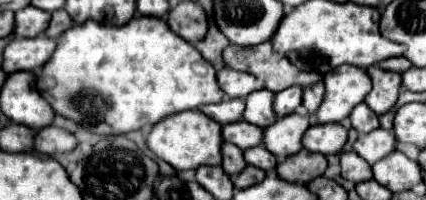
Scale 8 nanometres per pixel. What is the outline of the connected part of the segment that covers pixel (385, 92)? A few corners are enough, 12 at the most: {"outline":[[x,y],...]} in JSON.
{"outline":[[367,67],[373,91],[365,103],[387,113],[399,97],[401,73]]}

